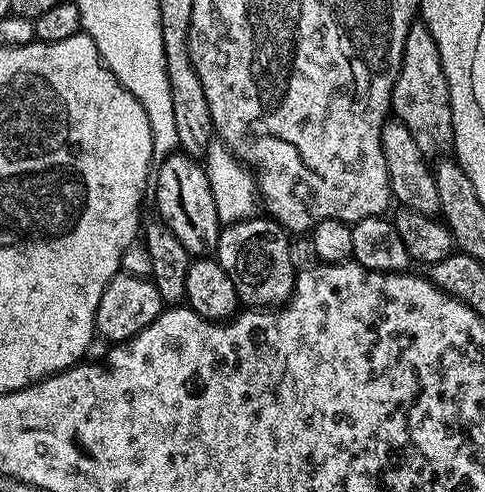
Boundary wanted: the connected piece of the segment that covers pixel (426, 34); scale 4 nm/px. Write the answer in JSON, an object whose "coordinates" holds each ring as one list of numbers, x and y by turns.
{"coordinates":[[420,21,413,22,406,37,398,81,394,81,392,90,392,111,395,118,410,129,410,137,418,141,418,149,422,149,424,155,436,157,453,146,450,89,442,69,442,57,430,29]]}

